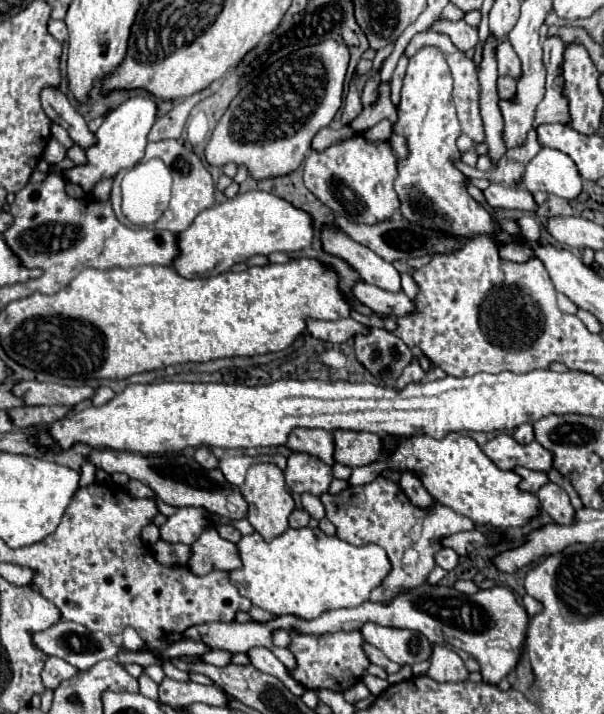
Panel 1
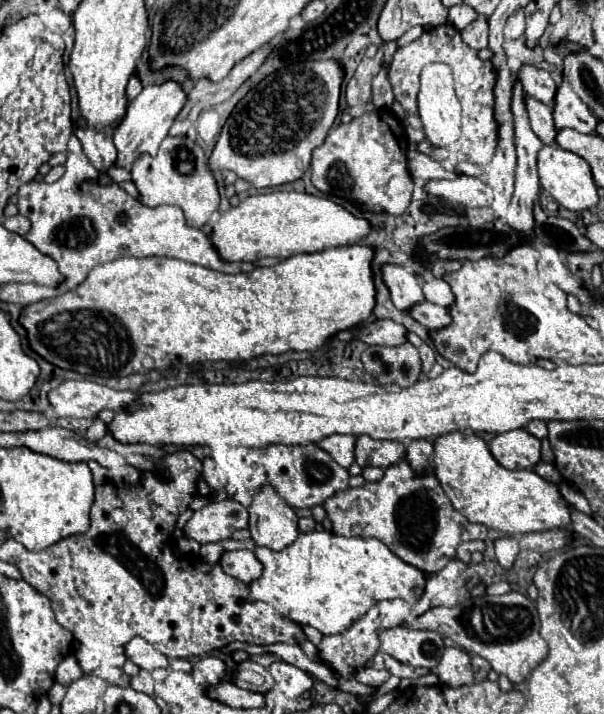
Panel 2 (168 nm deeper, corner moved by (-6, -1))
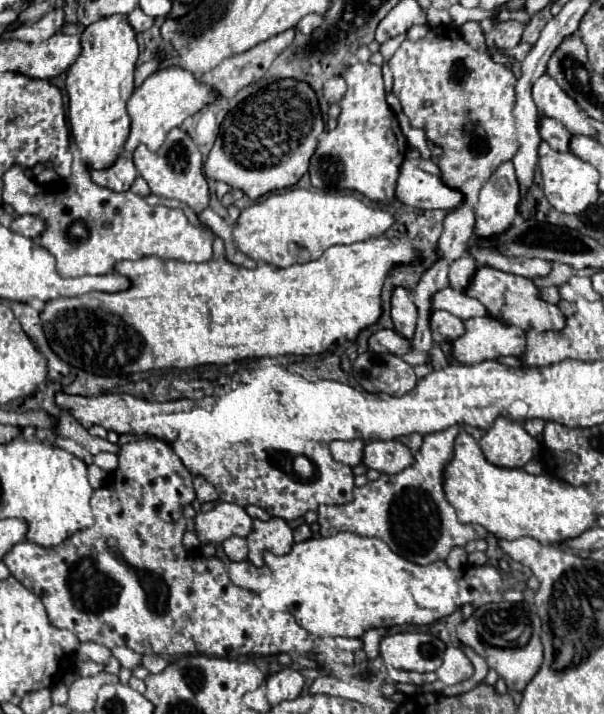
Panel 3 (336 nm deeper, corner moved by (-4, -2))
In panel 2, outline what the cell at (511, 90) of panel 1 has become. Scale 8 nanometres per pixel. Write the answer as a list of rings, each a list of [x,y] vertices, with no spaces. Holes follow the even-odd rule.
[[[524,94],[524,106],[530,118],[530,126],[534,130],[534,134],[544,142],[544,144],[552,144],[554,136],[556,136],[556,128],[552,122],[552,106],[548,106],[548,102],[540,102],[528,94]]]

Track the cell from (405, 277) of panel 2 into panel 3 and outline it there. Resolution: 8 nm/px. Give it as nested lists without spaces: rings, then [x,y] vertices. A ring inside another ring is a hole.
[[[396,289],[394,297],[396,297],[396,309],[392,311],[394,331],[398,335],[402,335],[404,339],[412,339],[416,319],[418,319],[418,309],[416,309],[416,305],[412,301],[412,295],[406,289]]]

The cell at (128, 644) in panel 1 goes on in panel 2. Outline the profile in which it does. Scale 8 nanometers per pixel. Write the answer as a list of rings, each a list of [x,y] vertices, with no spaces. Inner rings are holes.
[[[134,636],[126,644],[126,656],[132,662],[136,662],[140,668],[146,668],[146,670],[156,670],[156,668],[168,668],[170,666],[168,656],[158,652],[150,642],[146,642],[140,636]]]

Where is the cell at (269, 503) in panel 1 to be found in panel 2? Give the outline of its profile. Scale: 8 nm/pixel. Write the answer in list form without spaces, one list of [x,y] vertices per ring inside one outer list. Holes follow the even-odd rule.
[[[268,484],[262,486],[262,490],[254,492],[254,500],[248,506],[248,514],[248,530],[258,546],[280,550],[292,544],[300,534],[296,512]]]

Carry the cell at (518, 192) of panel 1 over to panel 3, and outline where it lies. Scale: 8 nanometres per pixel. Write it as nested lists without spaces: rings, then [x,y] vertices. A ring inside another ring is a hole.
[[[408,159],[400,165],[396,181],[396,199],[414,209],[444,209],[450,211],[462,203],[462,193],[446,187],[440,177],[424,173]]]

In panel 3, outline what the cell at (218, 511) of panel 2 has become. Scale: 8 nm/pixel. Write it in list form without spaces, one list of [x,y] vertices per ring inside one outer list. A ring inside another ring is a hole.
[[[216,503],[206,513],[196,515],[196,535],[200,541],[222,543],[232,535],[246,537],[252,531],[252,517],[236,503]]]

